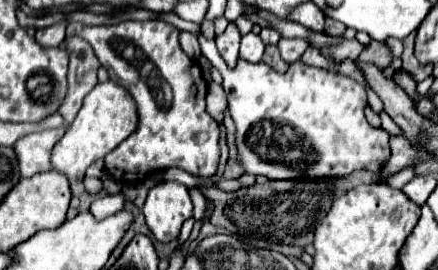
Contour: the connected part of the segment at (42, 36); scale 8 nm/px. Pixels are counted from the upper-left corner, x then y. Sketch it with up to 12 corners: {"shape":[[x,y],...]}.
{"shape":[[57,23],[35,33],[43,47],[59,47],[67,23]]}

